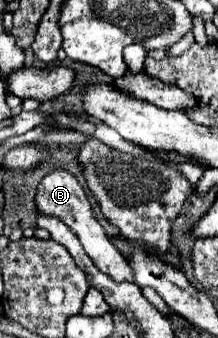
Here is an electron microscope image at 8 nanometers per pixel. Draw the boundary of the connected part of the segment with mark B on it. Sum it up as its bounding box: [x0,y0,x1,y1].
[36,168,132,282]

